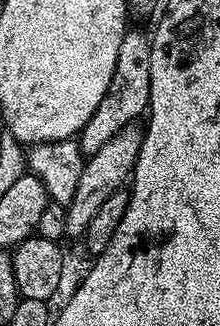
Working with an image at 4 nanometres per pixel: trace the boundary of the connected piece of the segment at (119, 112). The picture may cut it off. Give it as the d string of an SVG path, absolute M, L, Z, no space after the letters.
M125 30L122 45L118 45L118 61L114 61L114 77L110 77L110 89L106 89L106 97L98 101L98 109L94 109L94 117L86 121L78 136L80 150L85 156L98 153L114 133L118 133L126 125L136 123L147 112L150 101L150 53L152 40L149 32Z

